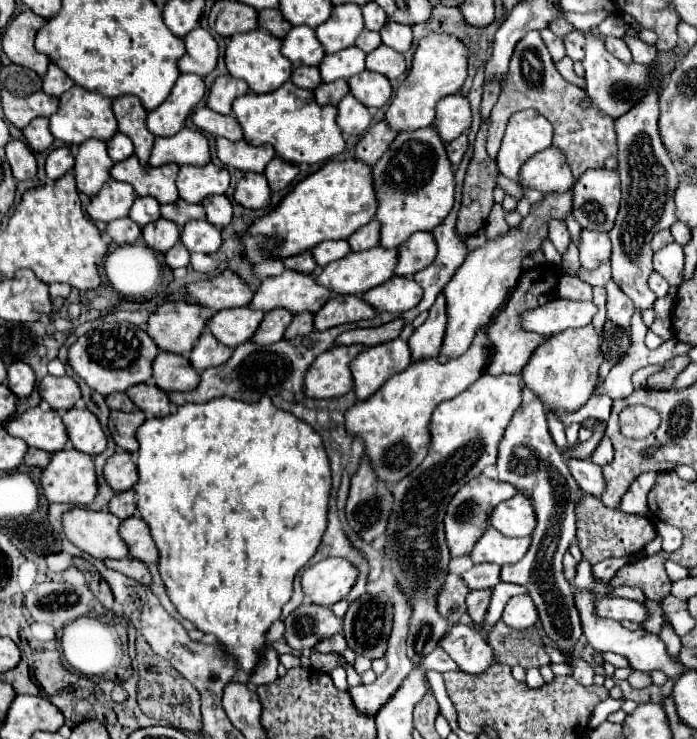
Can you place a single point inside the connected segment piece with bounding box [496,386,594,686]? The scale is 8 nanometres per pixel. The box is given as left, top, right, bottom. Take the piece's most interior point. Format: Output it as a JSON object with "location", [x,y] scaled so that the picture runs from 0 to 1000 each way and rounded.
{"location":[758,621]}

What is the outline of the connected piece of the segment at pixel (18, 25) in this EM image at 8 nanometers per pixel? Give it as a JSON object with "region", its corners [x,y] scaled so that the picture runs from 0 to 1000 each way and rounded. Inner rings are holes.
{"region":[[[34,11],[9,38],[6,49],[3,49],[3,65],[9,70],[9,76],[20,84],[29,87],[34,92],[49,95],[52,100],[63,103],[72,81],[52,70],[49,65],[49,49],[52,43],[66,32],[63,24],[52,22],[46,14]]]}

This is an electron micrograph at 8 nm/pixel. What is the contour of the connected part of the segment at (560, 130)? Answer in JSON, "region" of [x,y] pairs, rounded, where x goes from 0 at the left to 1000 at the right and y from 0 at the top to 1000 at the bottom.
{"region":[[[758,43],[737,65],[737,73],[732,81],[732,95],[726,100],[720,124],[700,160],[700,189],[697,189],[700,211],[706,217],[712,217],[717,192],[720,192],[720,181],[723,181],[732,154],[755,149],[755,146],[766,146],[792,168],[792,173],[795,173],[792,198],[798,198],[798,200],[803,200],[803,206],[809,206],[824,241],[829,241],[841,227],[864,227],[867,217],[872,211],[884,211],[881,165],[872,157],[867,157],[864,152],[835,149],[832,146],[835,130],[838,130],[838,124],[829,116],[812,111],[803,103],[803,97],[795,92],[786,65],[780,62],[775,46]]]}

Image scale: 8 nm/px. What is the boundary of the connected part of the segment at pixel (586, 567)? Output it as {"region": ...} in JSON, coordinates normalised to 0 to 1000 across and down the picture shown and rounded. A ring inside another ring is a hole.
{"region":[[[835,755],[832,763],[829,763],[829,774],[826,774],[826,782],[824,782],[824,793],[838,793],[838,796],[846,796],[852,793],[852,782],[849,782],[849,766]]]}

